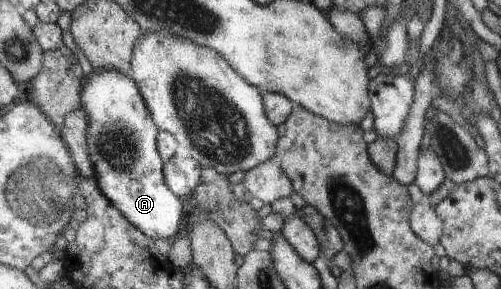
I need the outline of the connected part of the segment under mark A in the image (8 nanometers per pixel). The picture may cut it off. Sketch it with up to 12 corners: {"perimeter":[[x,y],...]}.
{"perimeter":[[117,70],[83,82],[100,190],[148,238],[187,218],[159,128]]}

